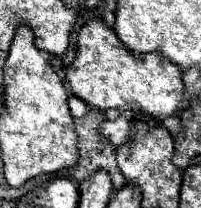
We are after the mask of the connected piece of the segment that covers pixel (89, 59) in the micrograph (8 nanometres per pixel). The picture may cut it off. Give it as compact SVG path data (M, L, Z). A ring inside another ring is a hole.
M100 18L88 20L78 34L76 58L68 68L66 80L72 94L98 110L122 108L134 110L138 114L148 114L152 118L164 120L174 116L182 104L182 70L172 64L164 54L148 52L136 54L128 50L116 32Z

